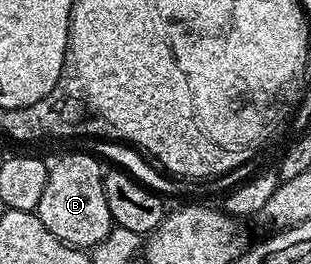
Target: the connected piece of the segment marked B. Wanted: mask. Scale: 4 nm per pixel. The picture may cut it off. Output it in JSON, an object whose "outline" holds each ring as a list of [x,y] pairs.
{"outline":[[[65,154],[49,166],[47,184],[43,184],[43,196],[39,196],[35,211],[47,232],[68,246],[78,248],[98,246],[114,227],[111,208],[107,208],[107,196],[103,196],[105,170],[102,163],[89,154]]]}

